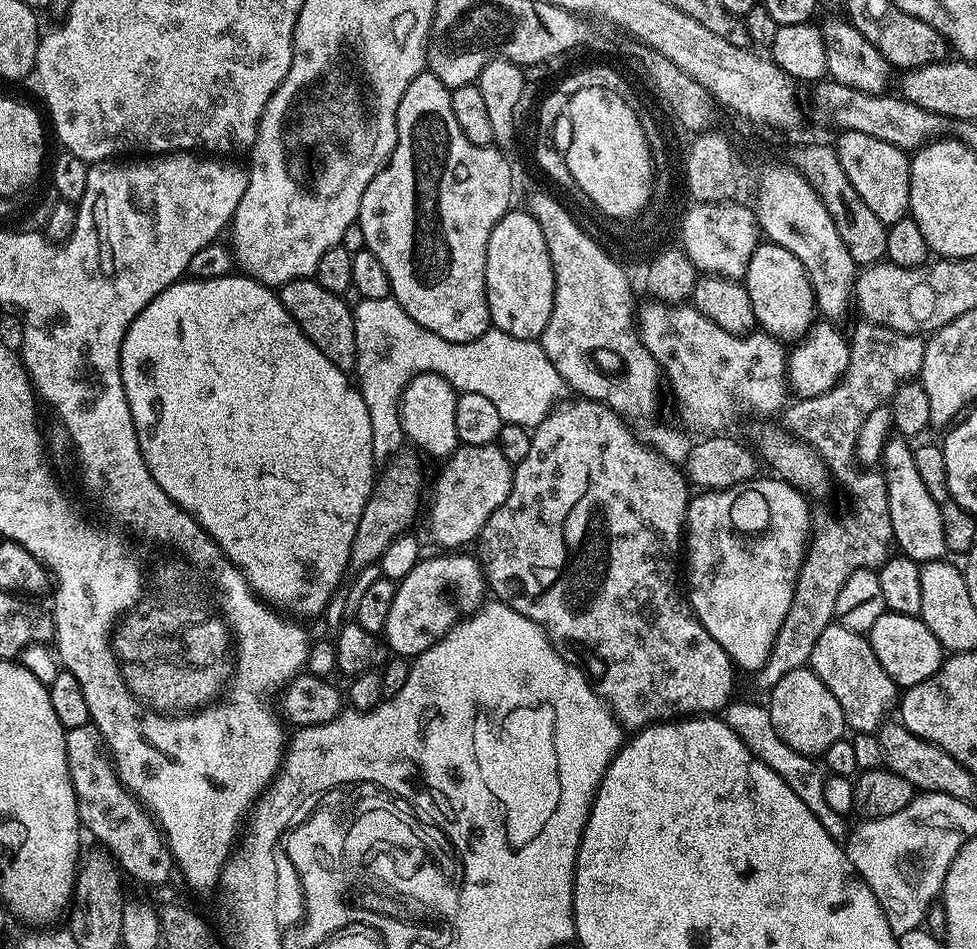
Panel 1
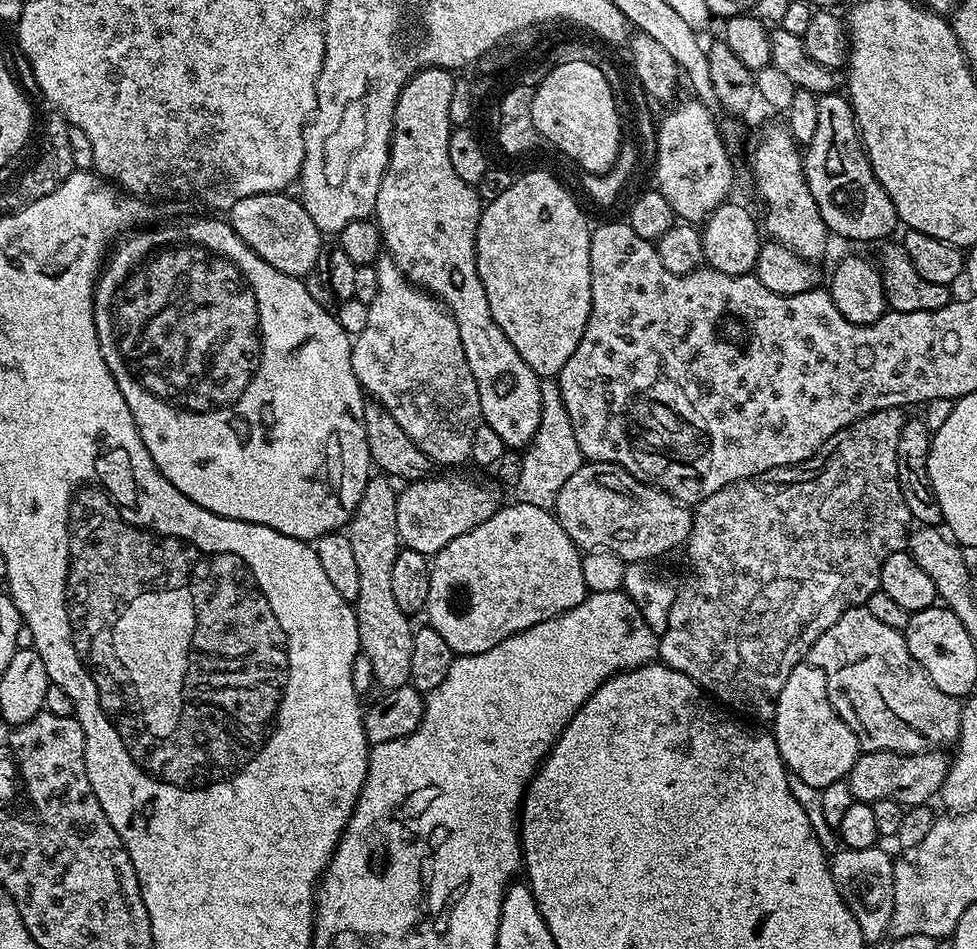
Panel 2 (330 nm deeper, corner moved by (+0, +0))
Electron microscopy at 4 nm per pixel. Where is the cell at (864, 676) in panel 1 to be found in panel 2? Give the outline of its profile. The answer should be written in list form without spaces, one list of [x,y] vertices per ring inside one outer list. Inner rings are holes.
[[[857,606],[846,610],[842,614],[842,618],[838,618],[838,622],[834,622],[834,626],[830,626],[830,630],[826,630],[826,634],[822,634],[822,638],[818,638],[818,642],[814,642],[814,646],[810,646],[806,660],[807,663],[813,664],[818,670],[822,670],[822,674],[826,674],[826,690],[830,702],[836,713],[844,719],[846,726],[850,726],[850,730],[854,730],[863,751],[900,752],[903,756],[917,756],[923,752],[947,749],[947,744],[952,746],[959,741],[961,701],[950,694],[942,694],[942,690],[938,690],[938,686],[934,686],[934,682],[930,682],[930,678],[924,673],[922,666],[918,666],[918,662],[914,662],[914,658],[904,641],[903,631],[899,628],[886,626],[883,622],[878,622],[878,618],[874,618],[874,614],[870,614],[867,606]]]

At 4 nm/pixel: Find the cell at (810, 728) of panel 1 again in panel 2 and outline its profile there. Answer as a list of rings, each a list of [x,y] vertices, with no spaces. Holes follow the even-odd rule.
[[[803,663],[790,670],[782,694],[778,694],[774,717],[774,735],[780,757],[789,773],[809,786],[822,789],[830,782],[838,782],[847,777],[848,771],[860,757],[862,751],[858,738],[850,726],[841,718],[828,697],[826,674],[813,664]]]

